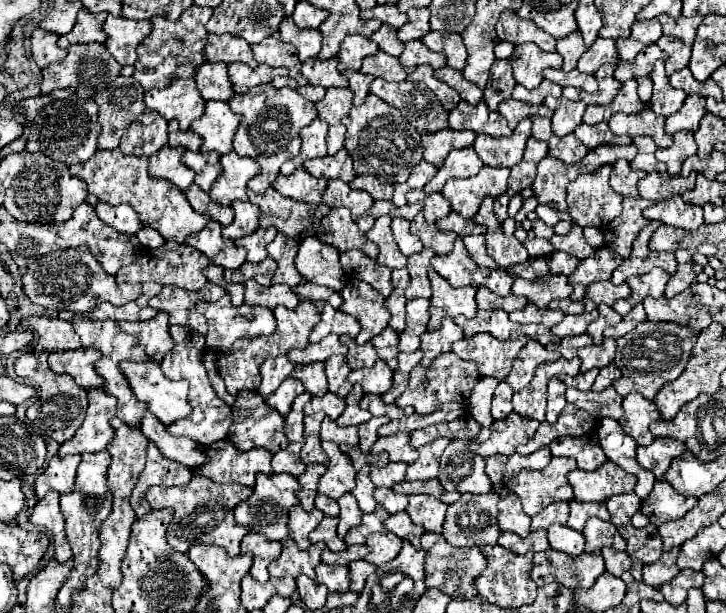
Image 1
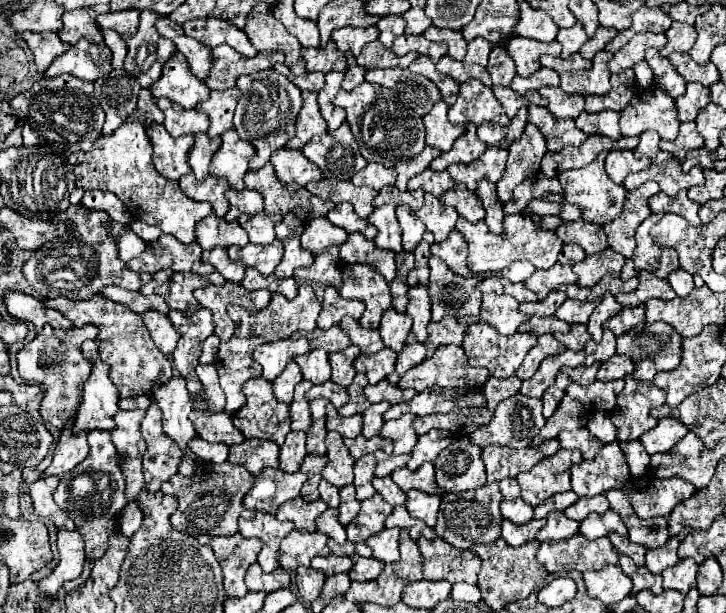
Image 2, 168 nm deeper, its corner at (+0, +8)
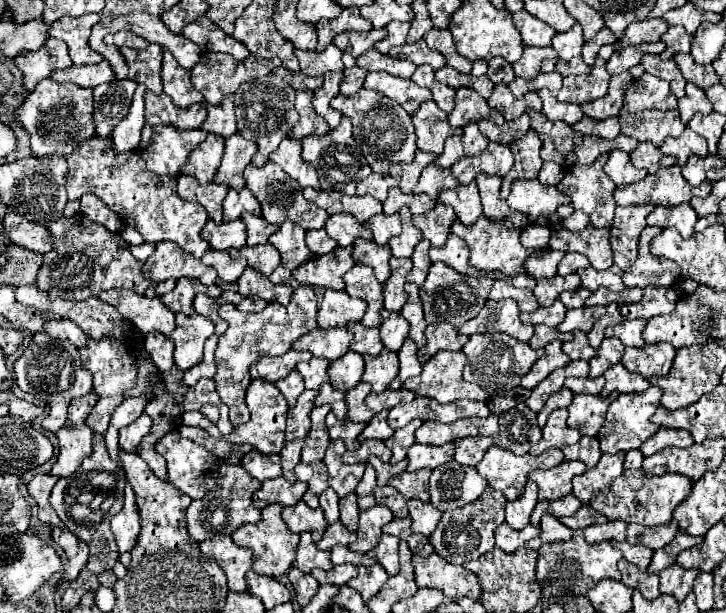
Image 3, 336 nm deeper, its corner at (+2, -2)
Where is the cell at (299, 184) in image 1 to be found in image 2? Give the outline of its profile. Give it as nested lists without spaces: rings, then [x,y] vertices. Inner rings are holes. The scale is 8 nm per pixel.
[[[280,148],[270,158],[278,180],[282,182],[298,182],[306,186],[312,180],[320,180],[322,173],[314,162],[308,162],[308,158],[302,156],[302,150],[288,150]]]

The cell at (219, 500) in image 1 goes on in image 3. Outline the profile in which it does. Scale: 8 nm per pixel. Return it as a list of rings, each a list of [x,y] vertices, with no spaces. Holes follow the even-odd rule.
[[[228,464],[226,472],[220,466],[216,482],[218,482],[218,490],[208,492],[200,500],[192,500],[186,510],[186,522],[188,522],[186,530],[194,542],[212,540],[214,536],[230,536],[236,528],[260,520],[260,510],[252,506],[252,494],[260,486],[260,482],[256,482],[242,466]]]

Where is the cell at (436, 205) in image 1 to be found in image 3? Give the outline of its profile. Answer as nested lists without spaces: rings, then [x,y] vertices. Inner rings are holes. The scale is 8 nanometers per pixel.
[[[430,164],[422,172],[422,176],[420,176],[420,180],[418,180],[418,184],[416,184],[416,188],[412,192],[414,194],[422,194],[424,192],[432,200],[436,200],[440,190],[444,190],[444,188],[456,188],[456,186],[458,186],[458,180],[454,180],[454,176],[450,176],[450,170],[440,170],[434,164]]]

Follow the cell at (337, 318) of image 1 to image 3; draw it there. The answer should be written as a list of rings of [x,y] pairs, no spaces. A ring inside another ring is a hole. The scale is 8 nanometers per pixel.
[[[326,290],[318,310],[318,326],[326,330],[346,326],[348,322],[360,322],[364,312],[366,312],[364,300],[352,298],[344,290]]]

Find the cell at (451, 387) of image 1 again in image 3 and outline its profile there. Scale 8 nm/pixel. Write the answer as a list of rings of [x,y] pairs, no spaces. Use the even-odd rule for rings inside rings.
[[[438,352],[424,364],[422,374],[406,380],[402,388],[438,402],[452,402],[458,398],[486,400],[488,392],[484,388],[462,378],[464,364],[464,352]]]

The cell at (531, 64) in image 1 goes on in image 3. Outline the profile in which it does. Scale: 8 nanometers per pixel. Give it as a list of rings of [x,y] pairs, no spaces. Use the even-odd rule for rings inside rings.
[[[548,46],[548,48],[526,48],[526,52],[522,54],[522,60],[514,62],[512,68],[516,72],[516,76],[524,78],[524,80],[532,80],[538,72],[540,72],[540,62],[544,58],[556,58],[558,54]]]

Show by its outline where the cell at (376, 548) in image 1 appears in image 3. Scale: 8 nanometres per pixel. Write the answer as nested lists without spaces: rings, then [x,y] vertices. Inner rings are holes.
[[[384,534],[378,542],[376,548],[372,548],[368,552],[370,558],[376,558],[378,564],[382,564],[382,568],[394,576],[398,574],[398,538],[396,536],[390,536],[390,534]]]

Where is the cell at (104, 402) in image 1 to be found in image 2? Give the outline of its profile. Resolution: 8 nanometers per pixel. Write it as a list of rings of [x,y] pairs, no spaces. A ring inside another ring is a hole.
[[[88,340],[80,346],[84,358],[92,362],[92,374],[84,384],[82,402],[76,412],[74,430],[112,430],[114,414],[118,412],[118,390],[110,380],[110,366],[98,354],[98,342]]]

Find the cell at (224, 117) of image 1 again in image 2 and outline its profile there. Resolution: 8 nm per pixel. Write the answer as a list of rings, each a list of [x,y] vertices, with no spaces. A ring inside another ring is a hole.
[[[230,88],[224,92],[210,92],[210,98],[206,102],[200,102],[200,106],[196,106],[198,110],[206,112],[210,116],[210,128],[208,128],[208,136],[222,136],[226,130],[234,128],[232,124],[232,116],[234,116],[234,108],[240,100],[240,90],[238,88]]]

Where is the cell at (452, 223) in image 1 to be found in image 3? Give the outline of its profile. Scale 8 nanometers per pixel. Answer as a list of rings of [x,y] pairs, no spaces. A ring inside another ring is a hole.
[[[468,184],[466,188],[456,186],[452,190],[442,190],[438,194],[438,202],[446,204],[446,206],[452,206],[458,220],[464,226],[472,226],[482,216],[482,204],[480,204],[476,184]]]

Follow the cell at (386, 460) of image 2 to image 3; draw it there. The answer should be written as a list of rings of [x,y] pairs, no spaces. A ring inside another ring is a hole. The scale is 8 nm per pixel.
[[[370,456],[368,462],[370,462],[370,464],[374,466],[374,470],[376,470],[378,486],[386,486],[388,480],[390,480],[390,476],[394,476],[394,474],[398,474],[398,472],[404,472],[406,466],[408,466],[408,460],[404,460],[404,462],[400,462],[400,464],[384,464],[384,462],[382,462],[380,458],[376,458],[376,456]]]

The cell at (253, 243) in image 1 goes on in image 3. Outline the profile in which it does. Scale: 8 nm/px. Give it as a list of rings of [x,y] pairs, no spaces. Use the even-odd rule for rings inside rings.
[[[242,214],[240,220],[246,224],[248,230],[248,246],[258,246],[258,244],[266,244],[270,234],[274,230],[278,230],[278,226],[268,224],[262,216],[250,216],[250,214]]]

